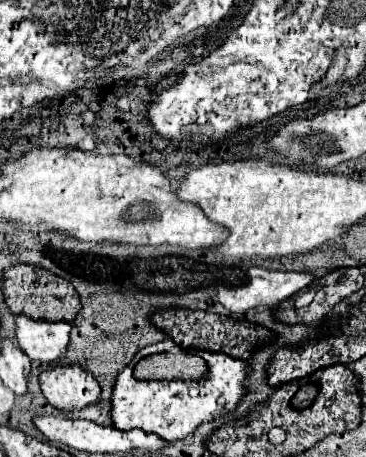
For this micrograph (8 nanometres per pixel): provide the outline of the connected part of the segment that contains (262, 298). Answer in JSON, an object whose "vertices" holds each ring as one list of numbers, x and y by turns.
{"vertices":[[250,267,246,275,248,285,218,289,218,301,226,309,246,311,260,305,276,307,278,303,290,299,314,281,314,275,306,271,268,271,260,267]]}

